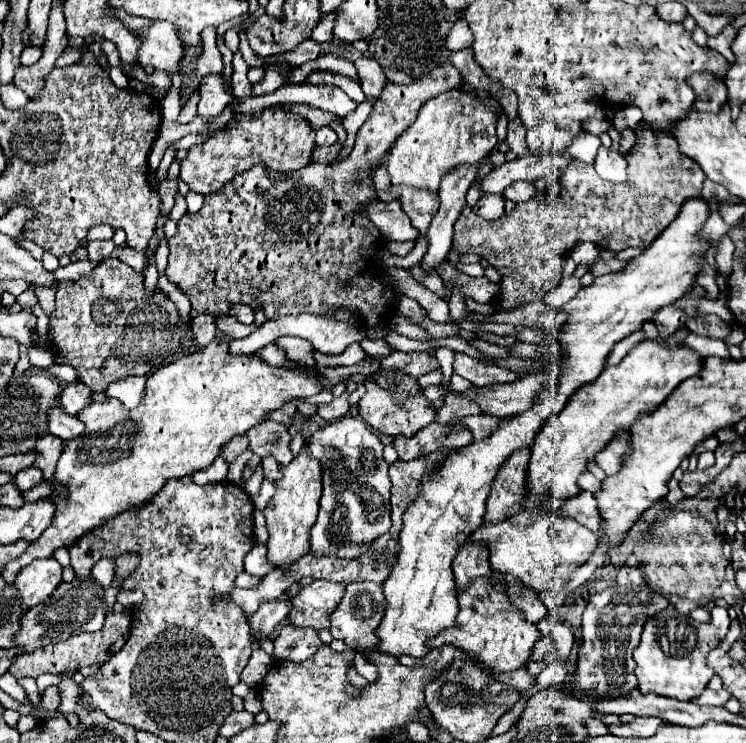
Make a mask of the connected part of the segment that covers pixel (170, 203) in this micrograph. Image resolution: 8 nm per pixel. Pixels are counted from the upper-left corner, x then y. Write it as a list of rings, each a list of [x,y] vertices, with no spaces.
[[[166,175],[160,183],[158,183],[158,193],[160,193],[160,215],[168,219],[172,207],[174,207],[174,197],[176,197],[176,191],[178,191],[178,177],[170,177]]]

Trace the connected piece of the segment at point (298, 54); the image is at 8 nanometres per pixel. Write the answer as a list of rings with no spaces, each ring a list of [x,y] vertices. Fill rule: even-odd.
[[[306,39],[306,41],[302,41],[294,51],[288,51],[286,55],[266,57],[264,69],[266,69],[266,67],[272,67],[272,65],[284,65],[284,63],[300,67],[300,65],[306,63],[306,61],[314,61],[314,59],[320,55],[320,49],[322,49],[322,47],[320,47],[318,43],[314,43],[312,39]]]

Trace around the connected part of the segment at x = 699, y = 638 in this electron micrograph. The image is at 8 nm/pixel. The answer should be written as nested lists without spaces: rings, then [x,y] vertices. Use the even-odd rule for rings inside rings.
[[[714,607],[712,621],[704,625],[678,619],[678,611],[664,609],[662,613],[654,615],[654,619],[648,619],[640,637],[640,645],[634,649],[634,661],[636,661],[634,673],[638,677],[638,689],[642,691],[642,695],[656,693],[678,701],[690,701],[698,697],[704,691],[710,677],[714,675],[714,671],[706,667],[706,655],[726,635],[730,627],[726,615],[728,615],[726,609]]]

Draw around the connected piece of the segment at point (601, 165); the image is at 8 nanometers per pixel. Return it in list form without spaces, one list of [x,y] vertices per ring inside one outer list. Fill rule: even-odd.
[[[600,147],[594,161],[594,169],[606,181],[612,181],[612,183],[626,181],[626,159],[614,149]]]

